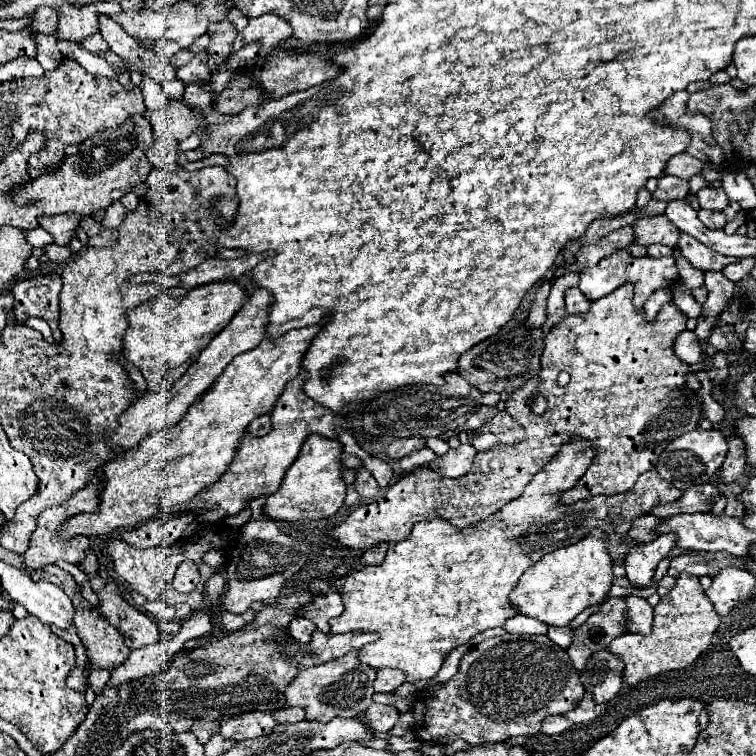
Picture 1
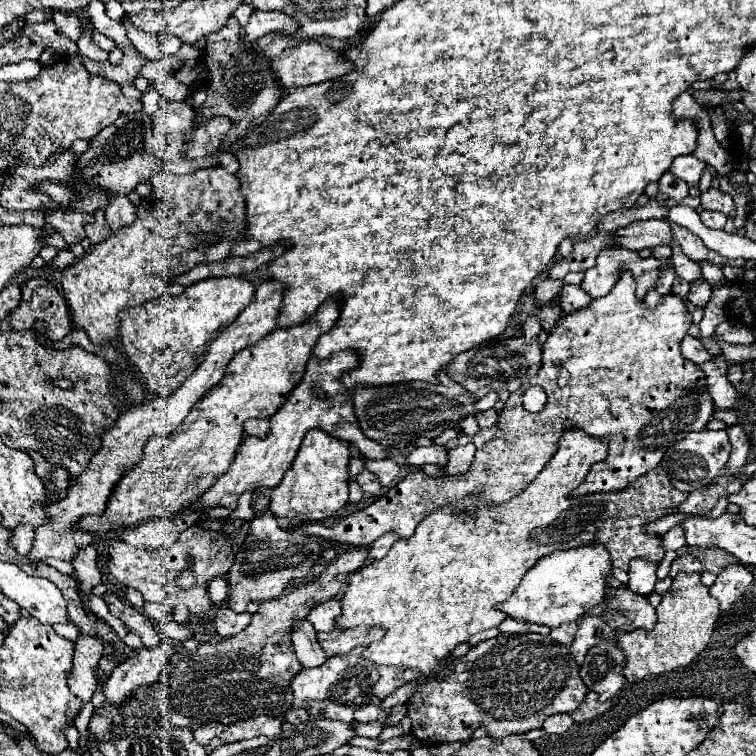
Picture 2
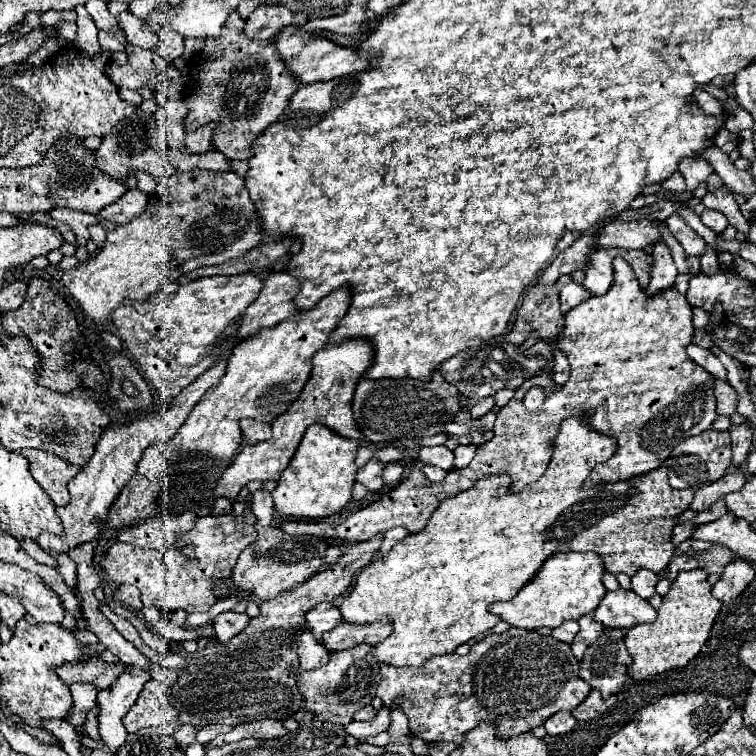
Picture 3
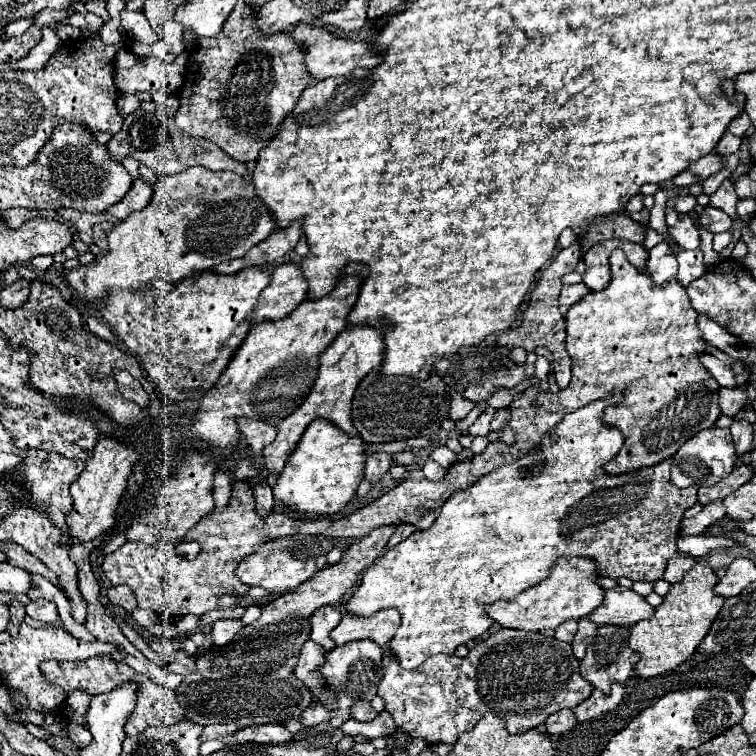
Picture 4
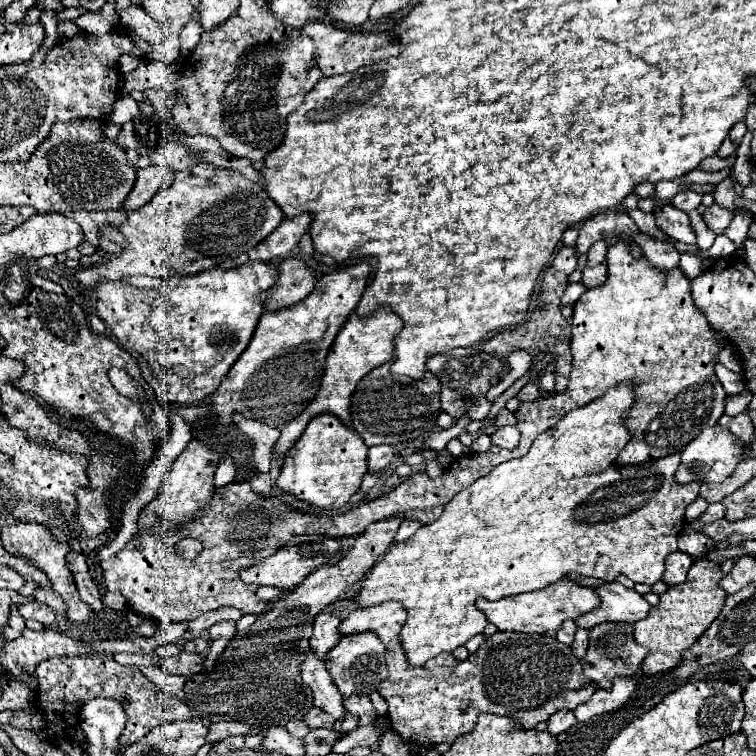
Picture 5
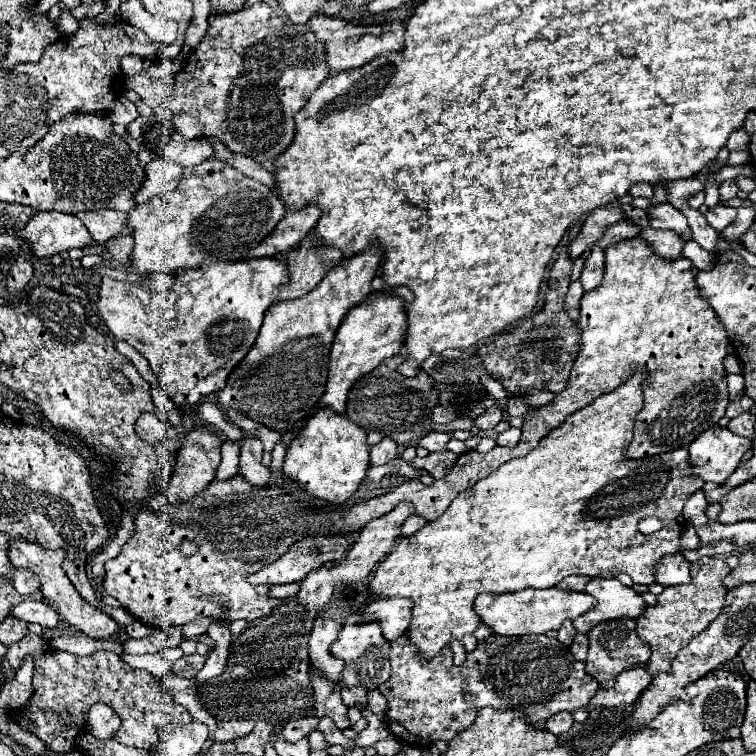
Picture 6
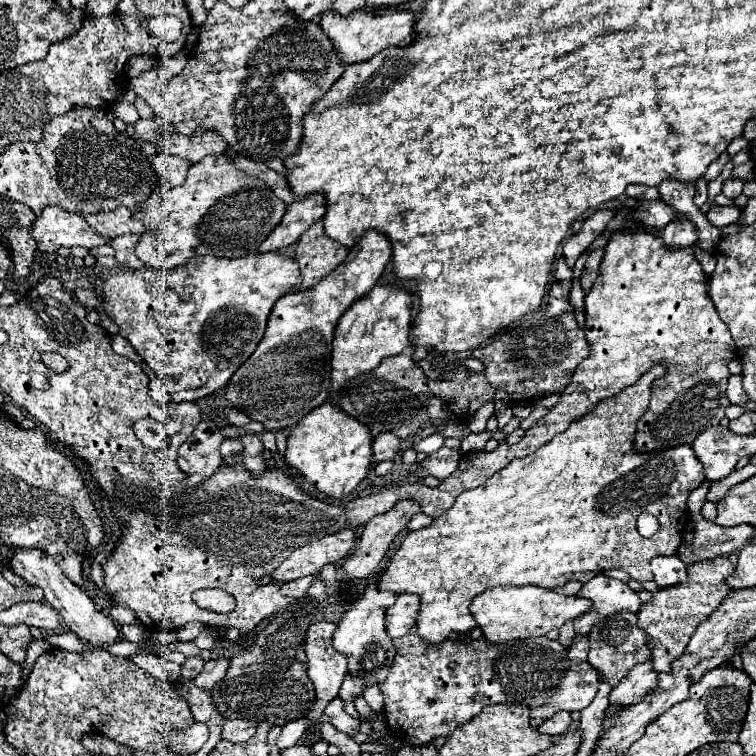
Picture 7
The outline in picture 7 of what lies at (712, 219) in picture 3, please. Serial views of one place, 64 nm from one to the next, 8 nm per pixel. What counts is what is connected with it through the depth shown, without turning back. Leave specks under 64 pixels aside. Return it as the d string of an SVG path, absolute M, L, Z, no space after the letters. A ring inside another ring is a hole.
M730 204L730 206L712 206L710 208L710 212L706 214L706 218L708 218L708 222L712 224L712 226L716 226L716 228L724 228L724 226L728 226L728 224L732 224L732 222L736 222L738 218L740 218L740 208L736 206L736 204Z

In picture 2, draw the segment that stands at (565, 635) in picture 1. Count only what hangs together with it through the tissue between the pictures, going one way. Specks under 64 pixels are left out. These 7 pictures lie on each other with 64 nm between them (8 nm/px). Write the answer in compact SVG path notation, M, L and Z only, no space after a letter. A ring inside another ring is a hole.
M576 622L564 624L564 626L558 626L556 630L552 630L552 632L550 632L550 638L556 640L556 642L560 642L560 644L564 644L564 646L570 646L572 640L574 640L576 630L578 630L578 624L576 624Z

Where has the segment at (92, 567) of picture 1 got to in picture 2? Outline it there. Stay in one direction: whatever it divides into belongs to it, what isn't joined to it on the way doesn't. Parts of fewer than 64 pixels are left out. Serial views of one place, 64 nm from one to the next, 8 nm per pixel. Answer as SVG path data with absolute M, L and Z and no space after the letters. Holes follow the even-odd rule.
M86 546L82 548L76 558L72 560L72 566L76 570L75 578L78 580L78 593L80 598L82 594L92 594L92 588L100 584L100 570L96 566L96 548Z

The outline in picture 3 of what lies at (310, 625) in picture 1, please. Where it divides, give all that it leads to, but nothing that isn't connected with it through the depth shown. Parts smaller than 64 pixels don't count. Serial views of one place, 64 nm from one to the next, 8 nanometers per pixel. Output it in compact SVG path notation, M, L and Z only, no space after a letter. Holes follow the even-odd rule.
M306 628L298 638L298 656L300 656L298 672L306 672L324 666L330 658L330 652L320 642L316 642L312 632Z

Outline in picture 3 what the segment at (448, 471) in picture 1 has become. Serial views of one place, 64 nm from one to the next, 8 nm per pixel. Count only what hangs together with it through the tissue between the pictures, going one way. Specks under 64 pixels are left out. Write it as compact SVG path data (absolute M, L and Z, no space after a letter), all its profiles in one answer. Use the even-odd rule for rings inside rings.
M468 444L468 446L458 446L454 450L454 468L466 468L470 464L470 460L474 458L474 452L476 452L476 446Z

